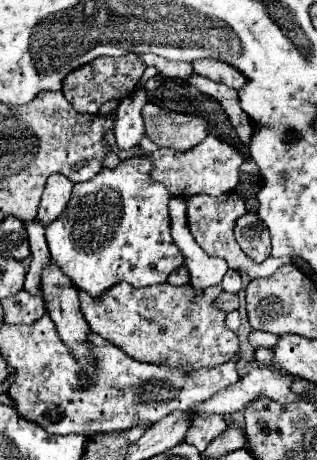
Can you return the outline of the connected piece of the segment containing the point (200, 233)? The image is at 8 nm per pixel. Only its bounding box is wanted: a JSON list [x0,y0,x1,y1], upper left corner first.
[186,192,295,278]

